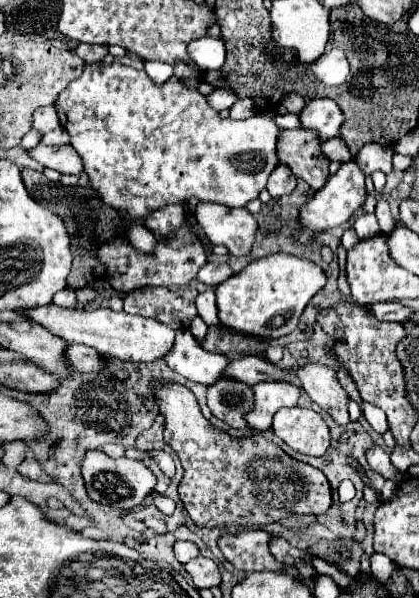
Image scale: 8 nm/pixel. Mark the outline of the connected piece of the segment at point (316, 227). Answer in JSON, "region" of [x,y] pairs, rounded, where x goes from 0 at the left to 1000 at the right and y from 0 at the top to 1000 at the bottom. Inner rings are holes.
{"region":[[[847,266],[814,273],[809,286],[800,293],[790,293],[780,299],[776,313],[766,313],[747,326],[747,333],[718,349],[714,376],[718,376],[723,390],[709,396],[709,406],[728,410],[728,406],[737,406],[747,390],[757,390],[766,383],[780,383],[780,380],[804,380],[804,376],[823,373],[847,353],[857,353],[866,346],[866,336],[871,336],[871,289],[862,286],[862,279],[852,276]]]}

